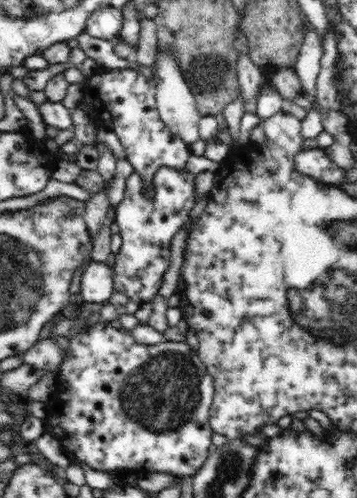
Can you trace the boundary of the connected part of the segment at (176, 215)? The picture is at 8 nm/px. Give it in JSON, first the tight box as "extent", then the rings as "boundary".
{"extent":[109,167,197,316],"boundary":[[[161,167],[154,174],[151,196],[142,194],[145,185],[140,174],[131,174],[126,179],[124,197],[114,207],[122,245],[115,255],[113,293],[109,302],[119,315],[134,316],[142,304],[152,302],[157,297],[164,274],[170,267],[172,237],[188,221],[188,215],[197,202],[195,177],[196,174],[188,172],[186,168]]]}

